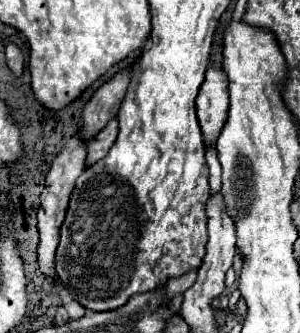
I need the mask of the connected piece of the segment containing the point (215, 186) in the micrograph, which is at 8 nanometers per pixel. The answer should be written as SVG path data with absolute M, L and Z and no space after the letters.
M215 147L206 148L205 159L209 169L210 195L213 195L221 190L222 185L221 165L218 161L217 150Z

